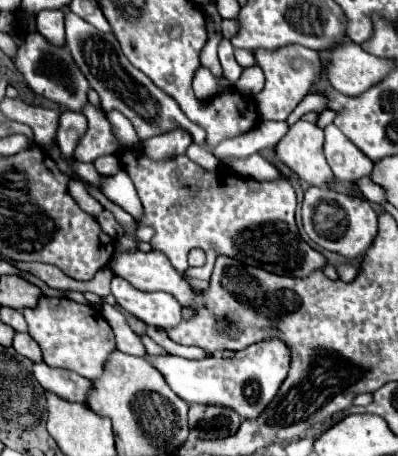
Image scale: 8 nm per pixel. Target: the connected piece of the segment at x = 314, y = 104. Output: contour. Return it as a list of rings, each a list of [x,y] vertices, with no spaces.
[[[313,92],[313,94],[305,96],[305,98],[299,102],[299,106],[297,106],[297,108],[291,112],[291,116],[287,118],[287,124],[295,124],[303,114],[307,114],[307,112],[319,112],[319,108],[327,108],[327,102],[321,98],[319,92]]]

